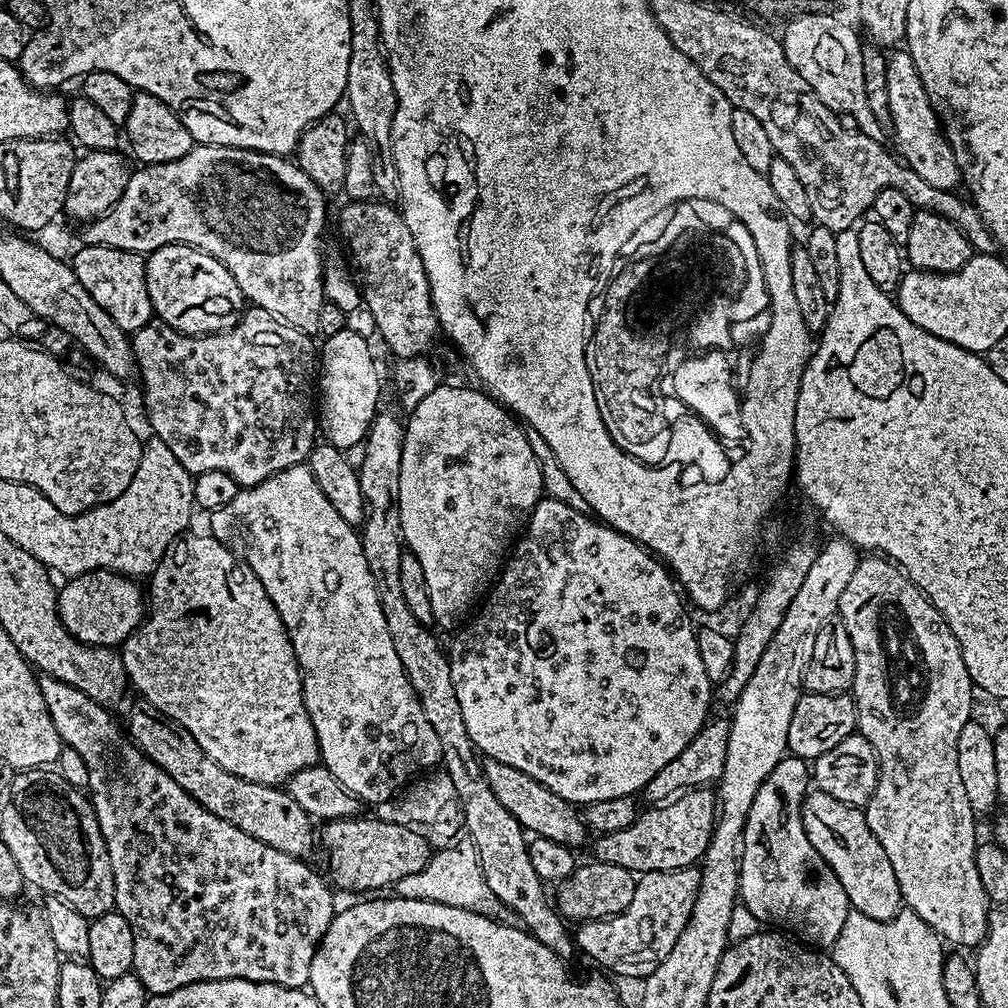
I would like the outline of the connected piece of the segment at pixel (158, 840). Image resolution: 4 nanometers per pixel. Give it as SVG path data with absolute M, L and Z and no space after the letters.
M152 760L149 764L144 764L144 772L140 772L140 780L132 780L128 788L124 788L124 784L115 782L115 787L116 792L120 792L120 800L124 800L124 804L100 804L98 826L102 830L102 838L106 842L112 867L116 899L114 908L132 928L131 971L140 979L145 992L153 996L161 996L203 980L253 980L259 984L281 984L287 988L304 988L310 976L310 962L334 915L333 889L329 881L325 877L324 881L311 868L311 863L271 849L257 838L243 833L237 826L223 821L210 810L204 809L166 770L159 768Z

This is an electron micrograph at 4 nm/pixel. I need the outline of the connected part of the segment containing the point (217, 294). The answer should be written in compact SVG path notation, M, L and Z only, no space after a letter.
M167 244L147 253L146 280L153 313L174 330L191 336L225 332L240 320L246 308L234 274L218 258L188 244Z

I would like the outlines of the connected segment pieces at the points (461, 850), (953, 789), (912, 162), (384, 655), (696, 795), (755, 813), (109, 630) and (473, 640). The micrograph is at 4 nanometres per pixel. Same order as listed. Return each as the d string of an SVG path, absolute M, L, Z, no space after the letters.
M466 834L459 835L449 846L437 849L426 867L418 874L406 875L400 879L394 890L401 899L438 901L440 904L453 905L456 908L466 908L468 912L490 917L511 928L523 927L518 914L507 908L490 890L490 886L486 885L473 840Z
M868 554L865 556L868 557L865 560L863 557L857 563L854 574L850 574L850 582L846 582L846 590L842 590L842 598L838 609L840 621L844 623L846 630L850 634L850 640L854 642L856 673L854 674L850 695L856 701L856 726L859 735L868 739L870 746L876 752L876 759L880 761L880 780L876 783L876 789L870 798L870 802L863 809L864 817L874 834L874 838L878 838L878 842L882 842L882 846L886 850L886 858L890 858L890 866L894 866L894 878L898 878L901 901L911 911L916 912L918 918L922 918L922 922L929 924L933 932L947 943L949 940L952 944L965 944L966 947L975 949L983 944L984 936L988 933L988 918L990 915L988 904L990 905L990 898L986 894L976 865L976 850L978 847L976 821L978 821L978 816L970 806L970 799L967 797L958 766L959 734L962 733L962 728L974 716L972 714L974 685L970 674L966 670L962 650L958 646L950 626L944 621L944 615L928 600L928 595L904 573L903 568L889 562L883 555Z
M896 50L891 53L888 60L888 69L884 72L884 90L882 96L888 100L888 116L892 120L892 132L896 135L896 148L899 159L914 174L918 174L920 184L932 190L940 188L952 188L957 183L961 183L960 167L954 158L952 148L948 145L948 140L944 136L944 129L940 126L940 119L936 117L936 112L932 108L930 98L922 86L922 78L914 66L914 58L907 50Z
M307 463L295 464L293 468L282 470L270 478L266 478L262 483L255 484L253 488L240 488L236 497L229 504L215 509L211 516L211 535L227 544L245 564L250 566L250 570L254 570L254 574L260 579L266 590L270 602L274 602L274 606L282 618L284 629L287 630L290 642L294 646L294 654L304 678L304 705L310 714L310 722L314 726L316 737L320 743L320 760L324 767L330 770L330 774L334 774L337 782L346 791L355 794L365 805L375 806L382 803L383 800L393 799L409 781L419 777L424 772L423 768L426 768L425 770L435 769L441 763L438 734L434 734L434 726L430 726L430 722L426 722L426 714L422 714L420 700L416 697L412 683L408 681L408 675L404 672L402 662L398 658L398 650L394 650L394 642L388 633L386 618L382 614L382 606L378 602L378 590L374 586L374 578L370 574L370 566L366 566L366 554L364 553L364 541L361 533L353 525L348 524L346 518L342 518L342 514L338 514L338 510L334 510L334 506L330 506L330 498L326 498L326 494L322 494L322 486L318 486L318 482Z
M709 787L685 791L671 802L649 807L652 808L649 812L641 811L630 826L597 835L595 859L602 864L622 866L633 874L673 872L693 867L703 859L709 846L715 828L717 806L717 795Z
M787 755L780 760L759 787L744 824L738 862L738 892L743 905L761 922L771 917L790 928L799 939L816 948L833 947L842 932L850 905L837 876L821 855L810 845L801 820L801 806L810 788L810 768L799 756Z
M101 570L98 572L83 572L80 576L73 576L67 581L65 588L58 592L58 607L60 620L66 630L75 640L93 646L120 646L140 627L142 617L146 612L146 600L140 597L140 588L135 579L122 576L119 572Z
M541 498L528 513L522 535L515 541L499 573L498 582L491 585L480 617L450 647L448 661L454 694L458 694L458 706L462 706L462 718L466 718L466 730L477 753L522 770L576 806L639 793L650 778L654 778L658 770L681 754L688 741L694 739L704 727L709 717L708 703L712 700L712 692L714 696L713 681L706 678L706 666L702 666L702 657L698 655L693 625L684 624L680 617L679 595L681 593L669 569L635 540L603 522L597 522L591 515L566 506L566 502Z

